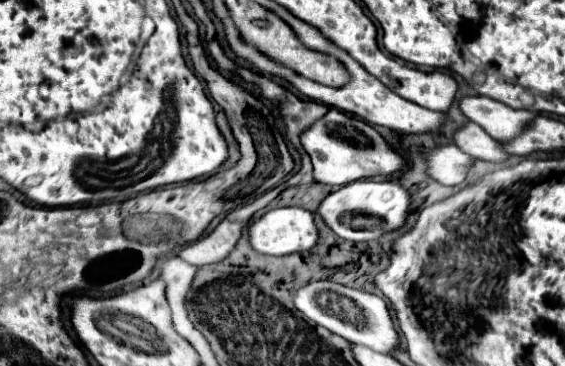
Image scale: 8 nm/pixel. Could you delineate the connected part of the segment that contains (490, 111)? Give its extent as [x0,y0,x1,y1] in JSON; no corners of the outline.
[458,97,536,141]

